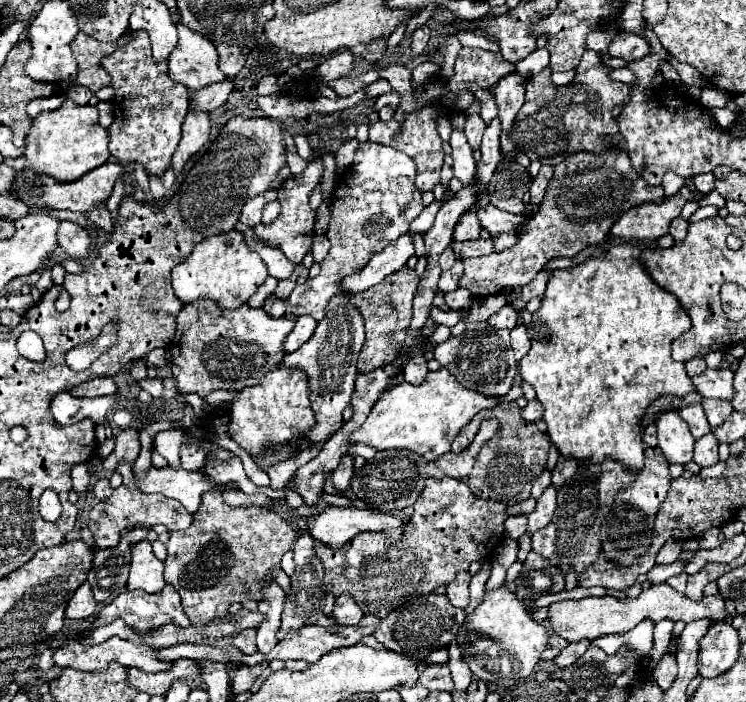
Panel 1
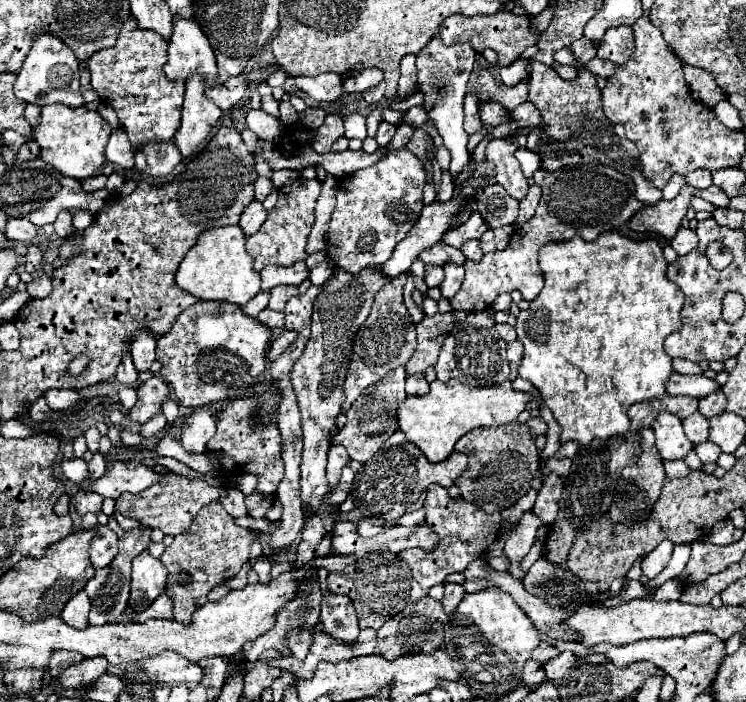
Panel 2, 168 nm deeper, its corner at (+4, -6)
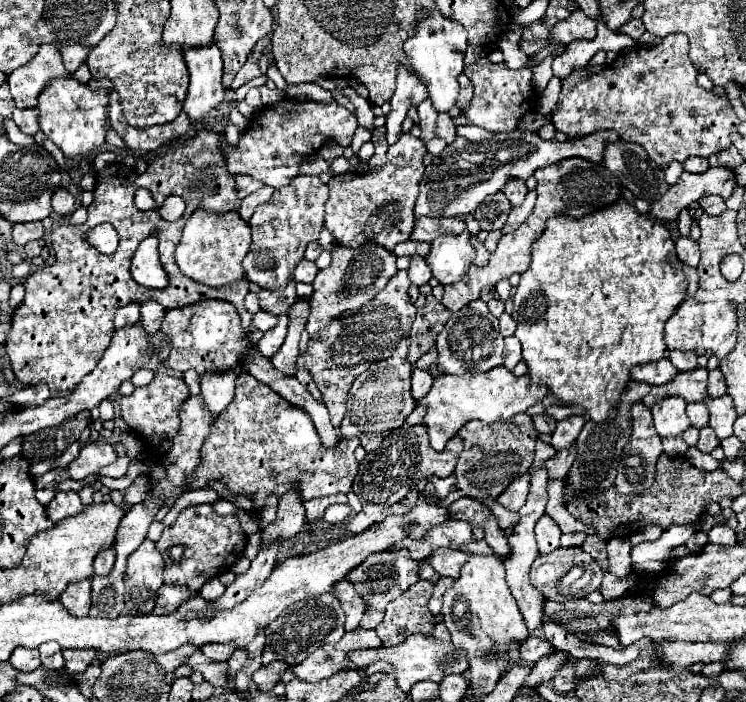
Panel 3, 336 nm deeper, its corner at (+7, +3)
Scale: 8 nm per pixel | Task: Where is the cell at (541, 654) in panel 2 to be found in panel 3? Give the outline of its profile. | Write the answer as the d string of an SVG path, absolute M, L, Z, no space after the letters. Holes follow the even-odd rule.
M530 636L526 642L520 644L520 658L528 664L534 664L542 658L542 654L546 654L550 650L550 642L542 640L542 638L536 638L536 636Z

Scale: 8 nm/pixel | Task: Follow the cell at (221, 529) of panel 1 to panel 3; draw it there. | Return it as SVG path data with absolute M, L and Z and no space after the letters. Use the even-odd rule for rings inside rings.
M210 504L190 506L184 508L172 526L166 526L156 548L160 550L166 568L164 568L164 582L190 586L194 594L200 592L202 584L210 578L228 572L236 560L242 558L246 546L246 534L234 516L218 516Z

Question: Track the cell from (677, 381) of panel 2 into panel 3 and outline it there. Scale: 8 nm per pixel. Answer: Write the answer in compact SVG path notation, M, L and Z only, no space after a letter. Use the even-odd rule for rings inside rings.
M668 358L650 362L650 364L644 364L644 366L640 364L640 366L634 366L630 370L630 378L632 380L644 382L644 384L654 384L654 386L660 386L660 384L670 382L670 378L674 378L674 374L678 374L678 372L668 362Z

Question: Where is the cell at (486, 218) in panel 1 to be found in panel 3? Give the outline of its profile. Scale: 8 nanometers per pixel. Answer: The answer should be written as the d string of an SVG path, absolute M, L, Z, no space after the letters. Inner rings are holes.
M418 218L414 230L410 232L410 240L432 242L442 234L460 234L466 228L466 222L460 218Z

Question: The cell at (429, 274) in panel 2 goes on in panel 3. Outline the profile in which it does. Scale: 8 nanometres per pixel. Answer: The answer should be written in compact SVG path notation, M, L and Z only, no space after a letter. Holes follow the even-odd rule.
M418 256L418 258L412 258L412 260L410 260L408 276L410 276L410 282L412 282L414 286L422 286L422 284L426 284L426 282L430 280L432 272L430 272L430 268L426 266L426 262L424 262L424 258L422 258L422 256Z

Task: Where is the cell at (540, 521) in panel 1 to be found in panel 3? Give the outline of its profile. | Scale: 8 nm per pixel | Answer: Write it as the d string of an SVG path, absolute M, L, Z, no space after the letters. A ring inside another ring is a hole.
M572 444L566 450L556 452L554 458L546 460L546 468L548 468L548 478L564 478L572 466L576 458L576 444Z

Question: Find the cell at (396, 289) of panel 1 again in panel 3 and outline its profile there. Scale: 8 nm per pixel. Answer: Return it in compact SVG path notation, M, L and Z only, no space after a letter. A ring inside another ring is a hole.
M406 270L396 272L388 280L386 288L376 298L372 298L366 306L354 312L350 318L334 320L324 330L318 330L314 336L310 336L308 350L298 356L296 370L304 366L310 372L314 384L322 392L334 428L342 424L342 418L346 414L346 396L352 382L362 372L366 372L374 362L390 358L396 346L400 344L400 340L410 334L416 316L416 306L410 304L408 300L408 288L410 288L410 280Z

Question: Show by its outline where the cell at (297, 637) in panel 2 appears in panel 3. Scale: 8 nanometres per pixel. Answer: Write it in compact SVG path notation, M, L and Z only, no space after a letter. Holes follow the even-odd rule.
M322 594L318 598L308 598L294 606L288 606L288 610L282 612L274 624L266 626L266 644L262 652L262 664L270 664L274 660L282 660L288 666L300 664L318 646L336 644L344 634L344 620L346 620L344 610L332 594Z

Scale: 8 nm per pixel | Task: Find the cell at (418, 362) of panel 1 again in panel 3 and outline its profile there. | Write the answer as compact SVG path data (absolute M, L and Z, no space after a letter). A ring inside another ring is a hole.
M416 368L412 374L412 396L414 396L414 400L422 400L430 392L430 388L432 388L430 374L426 370Z

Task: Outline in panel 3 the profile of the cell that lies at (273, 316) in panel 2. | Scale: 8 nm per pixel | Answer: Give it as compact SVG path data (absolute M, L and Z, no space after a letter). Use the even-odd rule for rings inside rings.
M260 310L260 312L254 314L254 328L266 332L266 330L270 330L276 324L276 320L278 320L278 316L272 316L272 314Z

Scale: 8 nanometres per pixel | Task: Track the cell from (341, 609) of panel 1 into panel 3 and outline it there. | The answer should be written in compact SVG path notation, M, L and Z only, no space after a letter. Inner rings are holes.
M338 582L336 586L336 596L346 612L346 632L356 630L364 612L366 612L366 602L362 600L362 596L354 590L352 582Z

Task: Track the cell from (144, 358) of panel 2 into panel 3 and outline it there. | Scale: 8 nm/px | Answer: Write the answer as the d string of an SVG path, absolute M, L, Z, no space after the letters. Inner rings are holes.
M144 302L142 304L140 322L148 334L154 334L160 328L160 324L164 320L164 312L166 312L166 308L158 302Z

